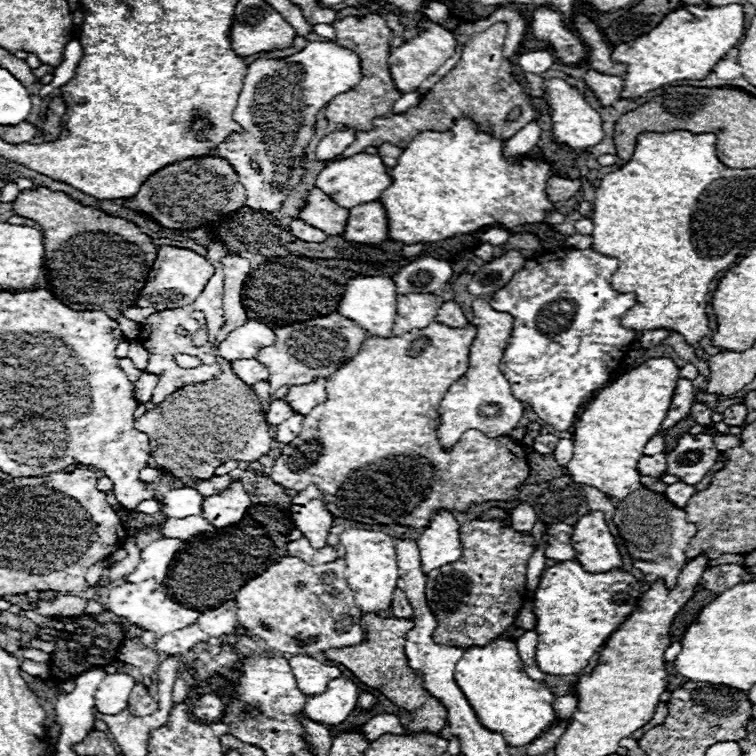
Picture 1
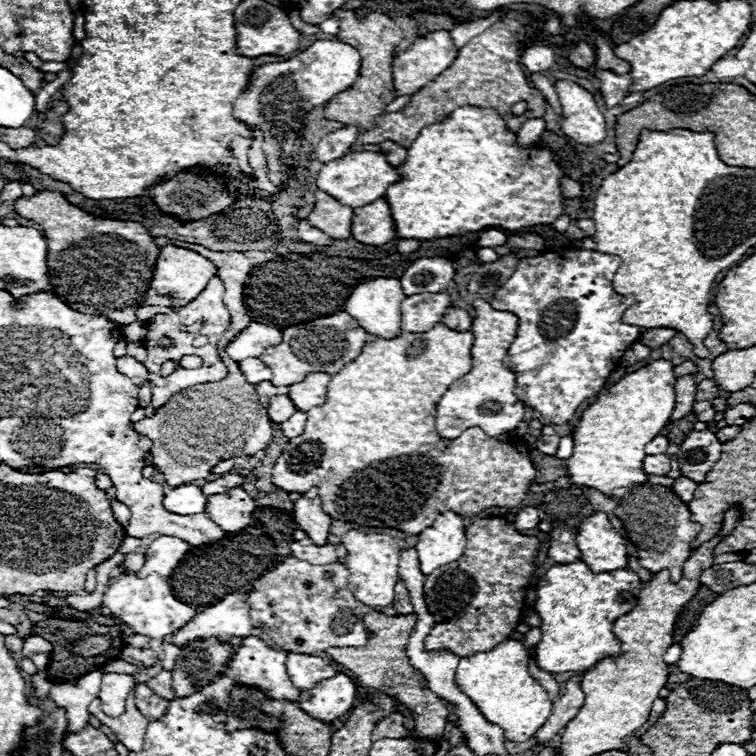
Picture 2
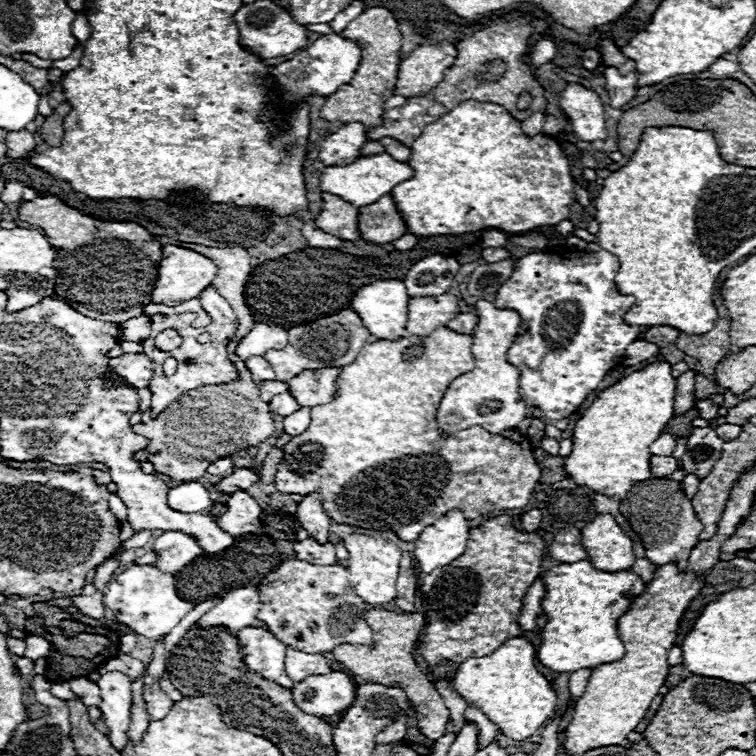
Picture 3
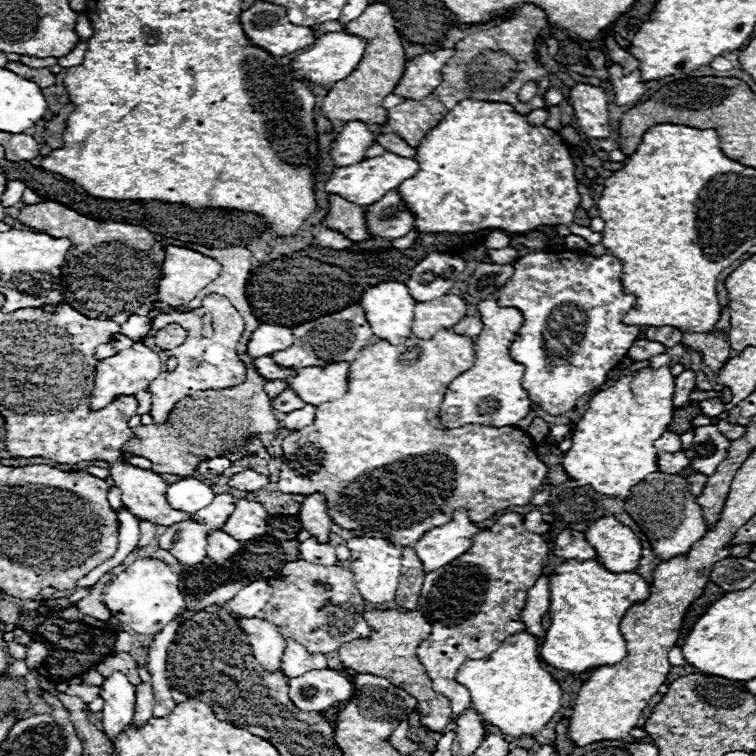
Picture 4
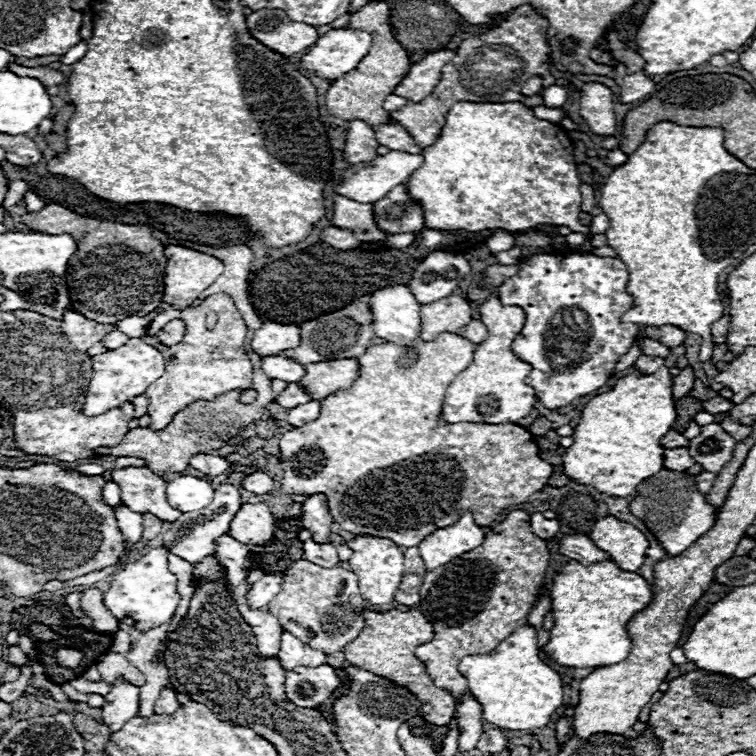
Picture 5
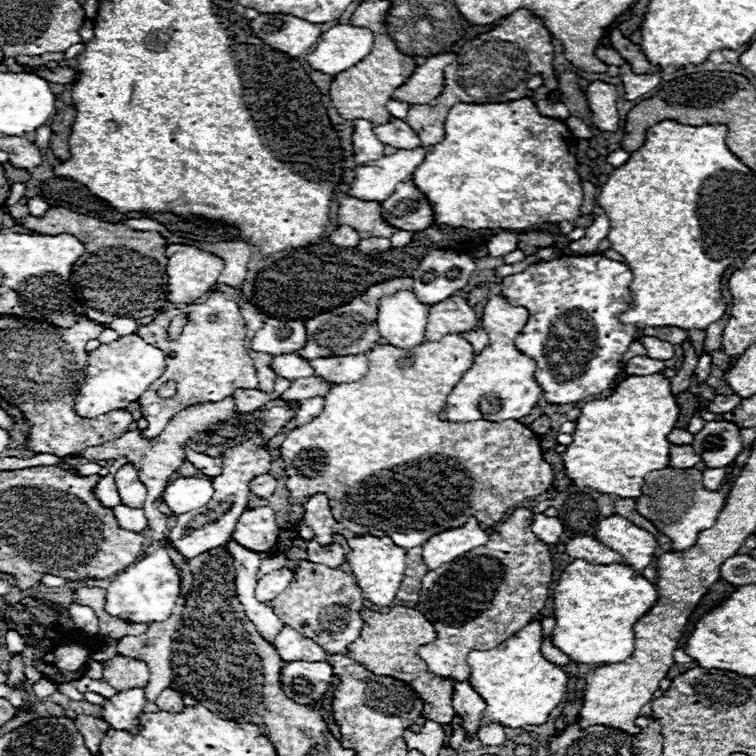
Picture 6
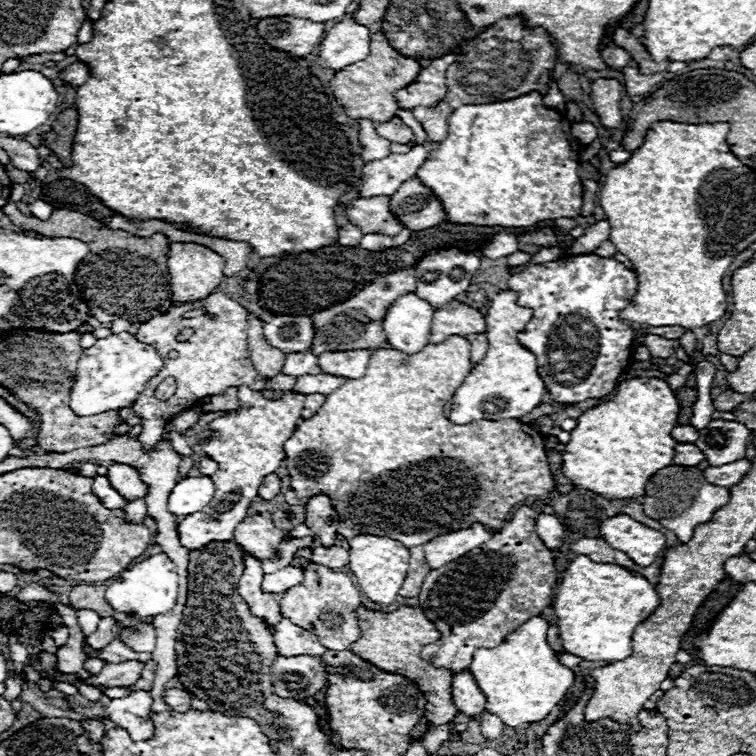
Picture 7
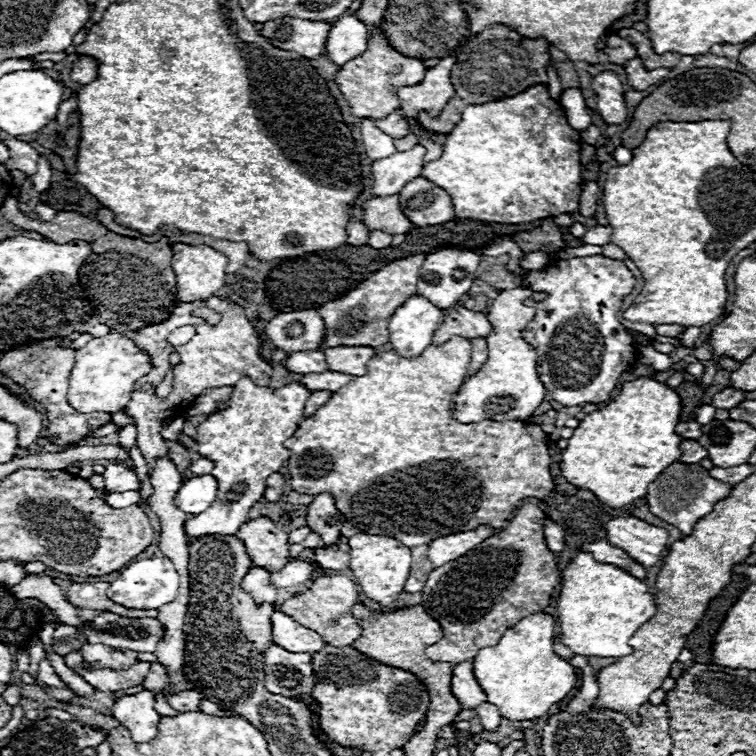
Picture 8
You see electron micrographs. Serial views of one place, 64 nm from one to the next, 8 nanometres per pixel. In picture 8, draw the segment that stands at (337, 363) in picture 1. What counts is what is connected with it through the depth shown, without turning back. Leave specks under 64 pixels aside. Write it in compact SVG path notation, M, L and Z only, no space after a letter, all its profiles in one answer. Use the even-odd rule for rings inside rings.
M416 254L410 258L394 260L382 270L374 272L372 278L364 280L358 288L348 292L346 296L324 304L318 312L324 320L324 340L318 350L334 348L334 346L382 346L388 342L388 320L392 312L402 306L408 296L416 296L418 272L426 254Z

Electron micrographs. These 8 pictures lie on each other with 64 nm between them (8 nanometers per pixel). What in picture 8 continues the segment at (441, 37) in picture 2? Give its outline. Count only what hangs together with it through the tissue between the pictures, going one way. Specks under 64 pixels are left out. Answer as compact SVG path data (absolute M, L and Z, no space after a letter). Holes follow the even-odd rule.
M446 56L436 66L428 68L424 80L414 86L404 86L398 90L400 108L406 116L416 118L420 110L428 110L430 114L438 114L444 104L454 96L454 88L450 84L450 70L456 64L456 58Z

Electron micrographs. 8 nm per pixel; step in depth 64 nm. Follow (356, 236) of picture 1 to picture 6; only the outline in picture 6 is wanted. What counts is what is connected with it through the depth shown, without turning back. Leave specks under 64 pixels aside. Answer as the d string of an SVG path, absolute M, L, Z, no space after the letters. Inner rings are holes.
M410 180L396 186L396 192L392 192L392 196L380 206L382 218L396 230L418 232L432 226L432 208Z

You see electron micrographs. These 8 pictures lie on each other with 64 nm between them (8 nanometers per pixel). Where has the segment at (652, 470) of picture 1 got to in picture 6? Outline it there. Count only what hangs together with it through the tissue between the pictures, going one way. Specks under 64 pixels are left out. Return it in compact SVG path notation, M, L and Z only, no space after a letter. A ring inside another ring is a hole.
M672 446L670 448L670 462L672 468L692 468L700 462L700 456L694 454L692 446Z

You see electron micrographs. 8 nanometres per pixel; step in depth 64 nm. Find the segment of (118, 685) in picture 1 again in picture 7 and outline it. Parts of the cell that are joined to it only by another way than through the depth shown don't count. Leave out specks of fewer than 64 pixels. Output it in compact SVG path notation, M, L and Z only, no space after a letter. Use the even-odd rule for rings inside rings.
M136 690L136 692L130 692L128 696L110 700L110 704L106 706L104 718L110 718L118 728L128 730L132 740L146 740L154 734L152 732L154 726L150 720L150 714L152 714L150 706L152 706L150 692Z

